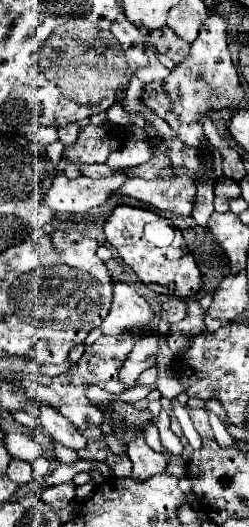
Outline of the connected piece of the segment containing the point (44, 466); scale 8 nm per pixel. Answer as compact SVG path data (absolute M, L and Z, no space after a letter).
M42 454L42 456L38 456L38 458L36 458L36 462L32 464L32 468L34 468L34 476L36 476L36 480L40 482L40 480L44 480L44 478L48 476L50 462L48 462L48 460L46 460L46 456Z

